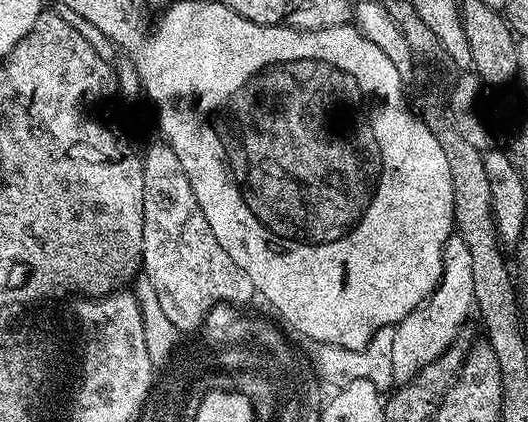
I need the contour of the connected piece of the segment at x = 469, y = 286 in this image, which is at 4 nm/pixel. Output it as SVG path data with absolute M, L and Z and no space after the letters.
M460 236L450 237L445 245L445 263L441 280L432 294L421 305L416 306L403 321L397 323L391 337L392 381L409 383L425 366L438 361L453 343L458 341L461 325L475 310L474 269L471 266L471 251Z

